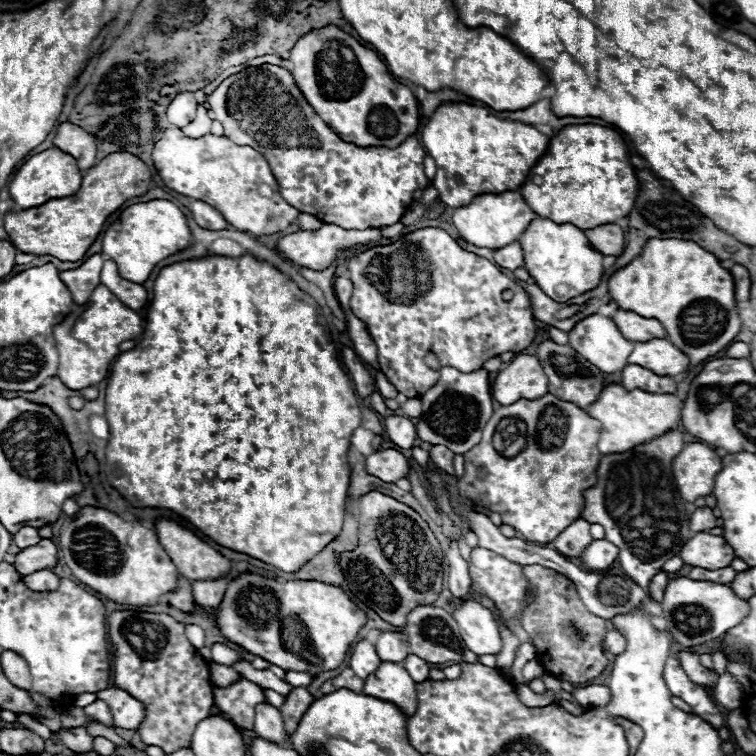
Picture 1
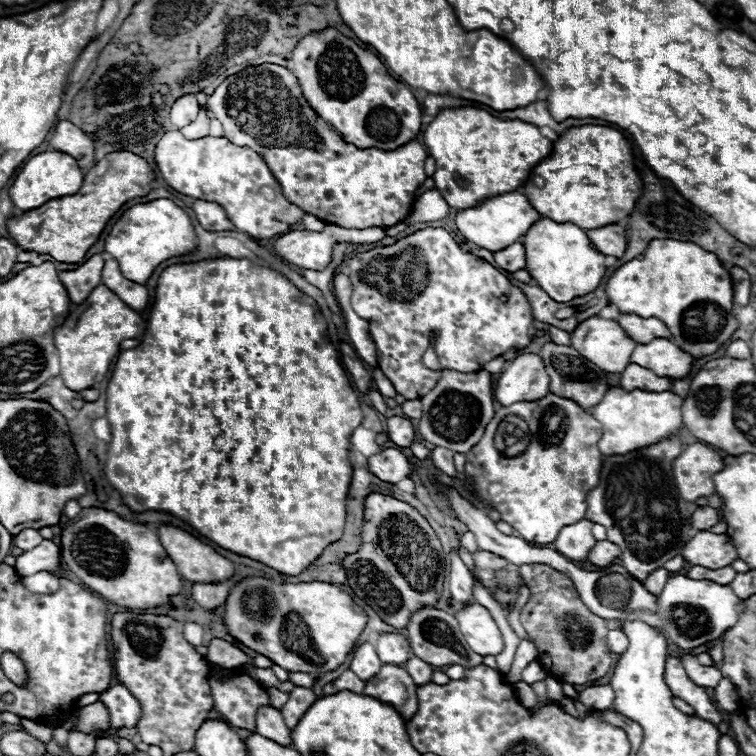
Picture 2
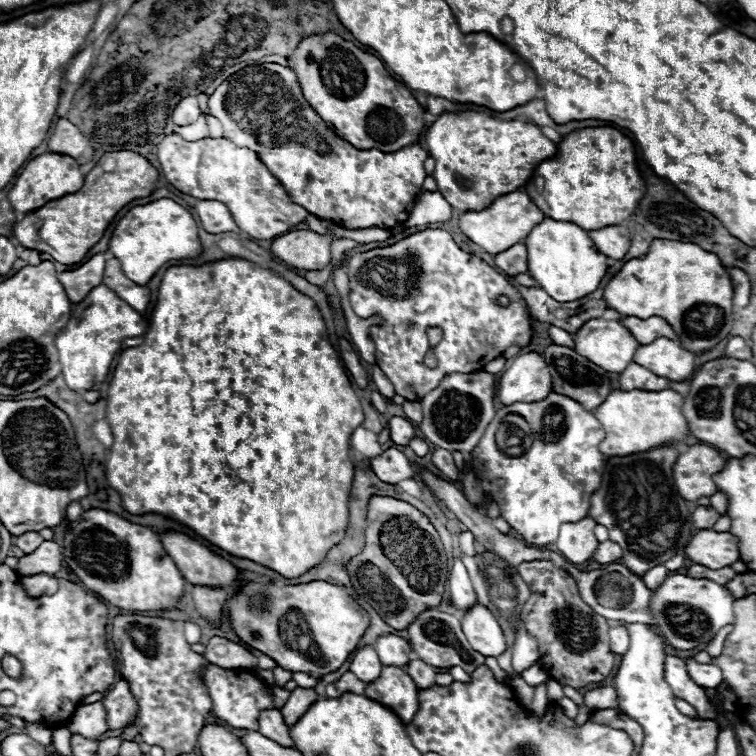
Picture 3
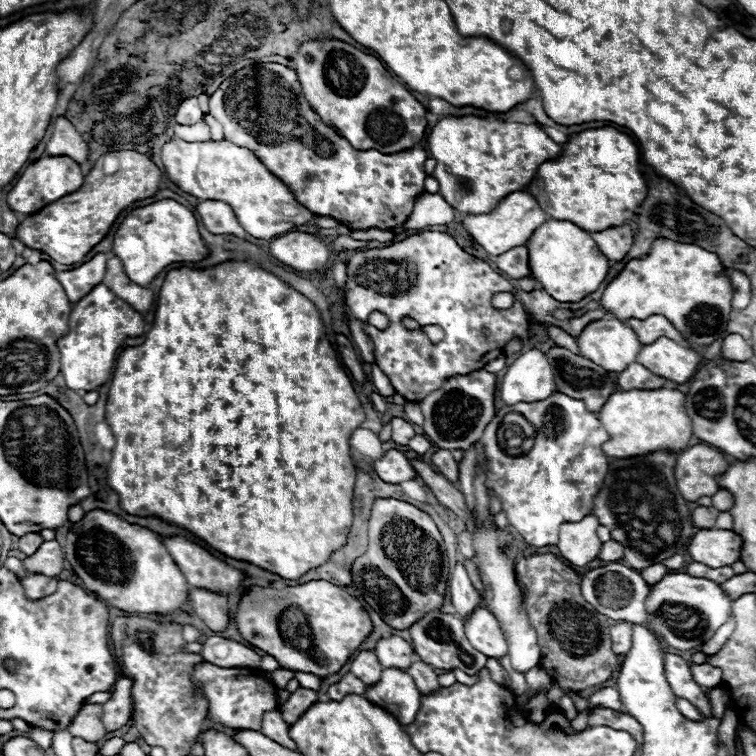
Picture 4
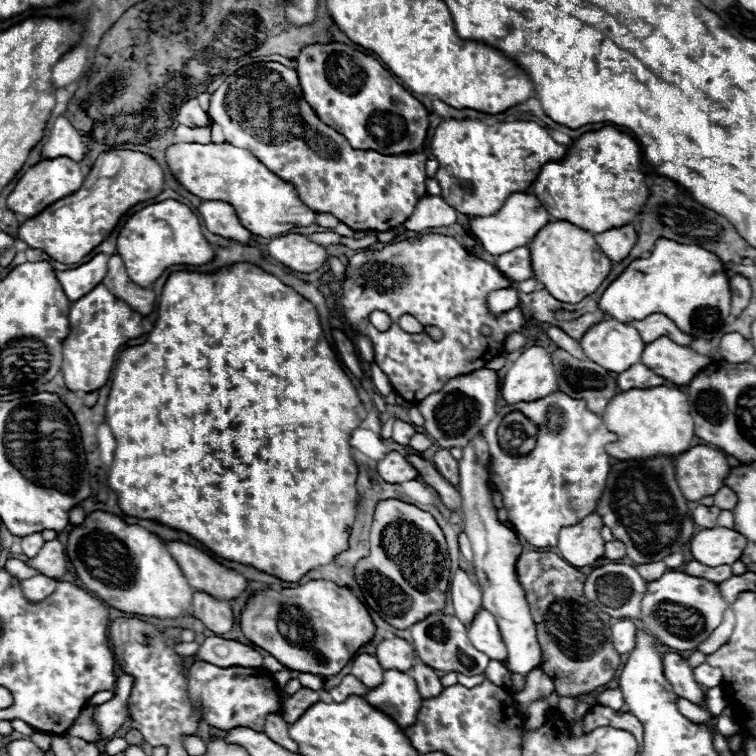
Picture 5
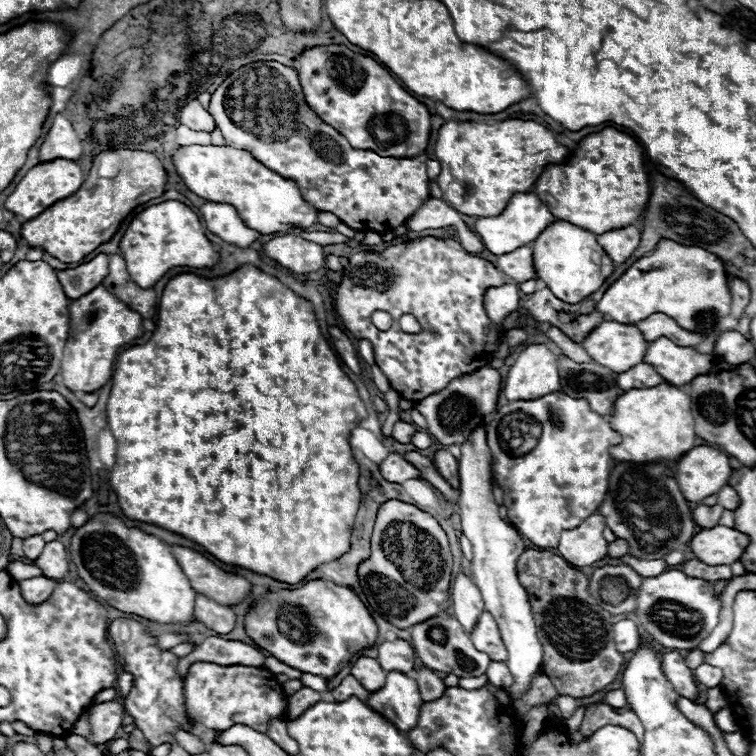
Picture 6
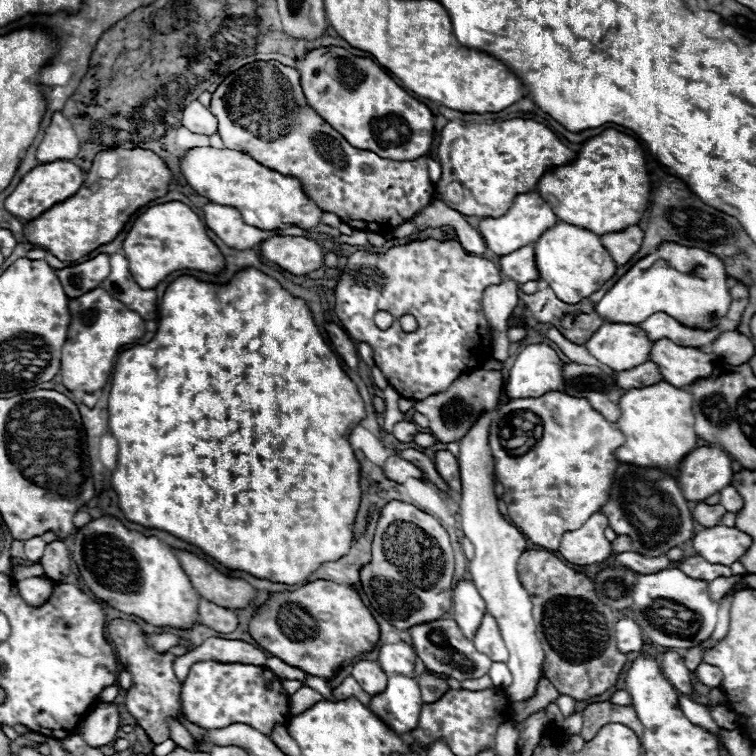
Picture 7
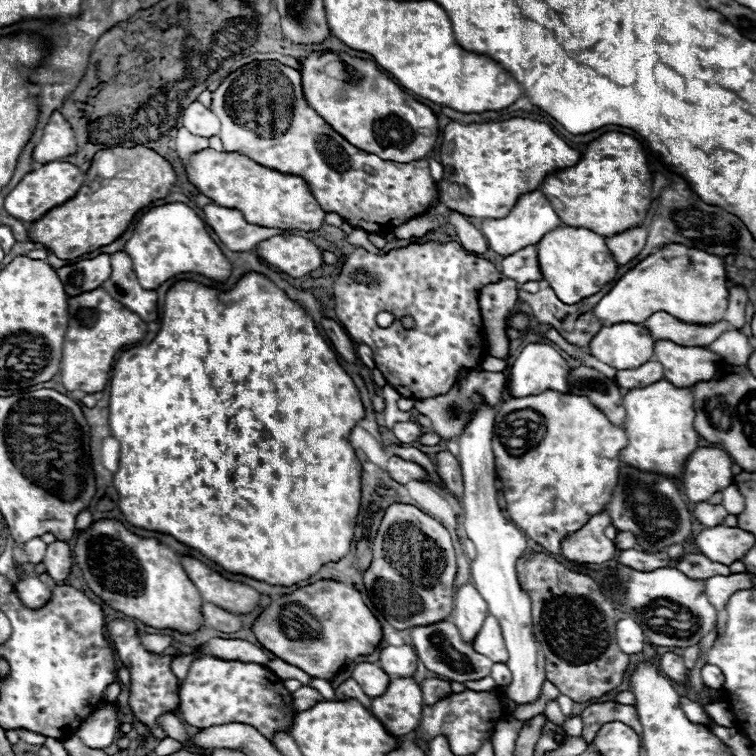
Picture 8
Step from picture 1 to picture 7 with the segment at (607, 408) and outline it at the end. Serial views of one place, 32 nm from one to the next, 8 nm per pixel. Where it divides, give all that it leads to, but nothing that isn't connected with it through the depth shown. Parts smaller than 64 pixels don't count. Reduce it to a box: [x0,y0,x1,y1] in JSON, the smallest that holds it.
[614,382,698,474]

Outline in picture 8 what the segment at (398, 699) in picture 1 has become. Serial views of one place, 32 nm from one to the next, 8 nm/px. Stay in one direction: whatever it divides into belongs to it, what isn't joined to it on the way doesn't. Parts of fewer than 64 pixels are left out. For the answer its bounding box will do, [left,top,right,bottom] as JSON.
[370,676,422,736]

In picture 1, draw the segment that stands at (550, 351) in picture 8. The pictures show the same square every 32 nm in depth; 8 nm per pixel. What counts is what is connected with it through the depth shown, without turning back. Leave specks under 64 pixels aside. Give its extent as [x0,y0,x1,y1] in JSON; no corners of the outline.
[492,354,548,404]

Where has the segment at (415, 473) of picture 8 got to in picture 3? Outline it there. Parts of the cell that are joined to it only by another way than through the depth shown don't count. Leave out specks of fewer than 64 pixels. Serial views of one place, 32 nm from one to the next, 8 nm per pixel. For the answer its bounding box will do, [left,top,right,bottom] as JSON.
[370,448,414,484]

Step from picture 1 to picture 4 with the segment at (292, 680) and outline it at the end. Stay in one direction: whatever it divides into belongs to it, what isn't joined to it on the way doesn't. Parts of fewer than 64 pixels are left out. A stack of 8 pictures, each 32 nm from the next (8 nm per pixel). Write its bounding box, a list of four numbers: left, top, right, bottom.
[294,672,320,690]

